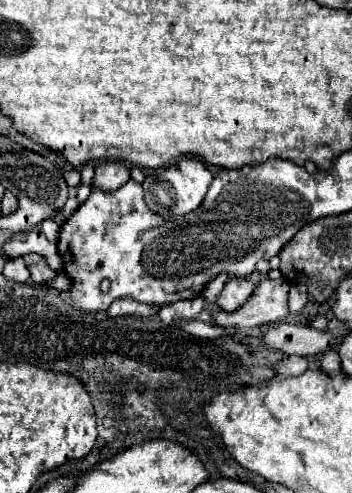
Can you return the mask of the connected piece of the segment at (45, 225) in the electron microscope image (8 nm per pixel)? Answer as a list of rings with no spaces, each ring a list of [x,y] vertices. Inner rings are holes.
[[[44,220],[44,222],[42,222],[42,232],[44,232],[44,236],[46,236],[50,242],[57,243],[60,234],[60,226],[56,224],[54,220]]]

